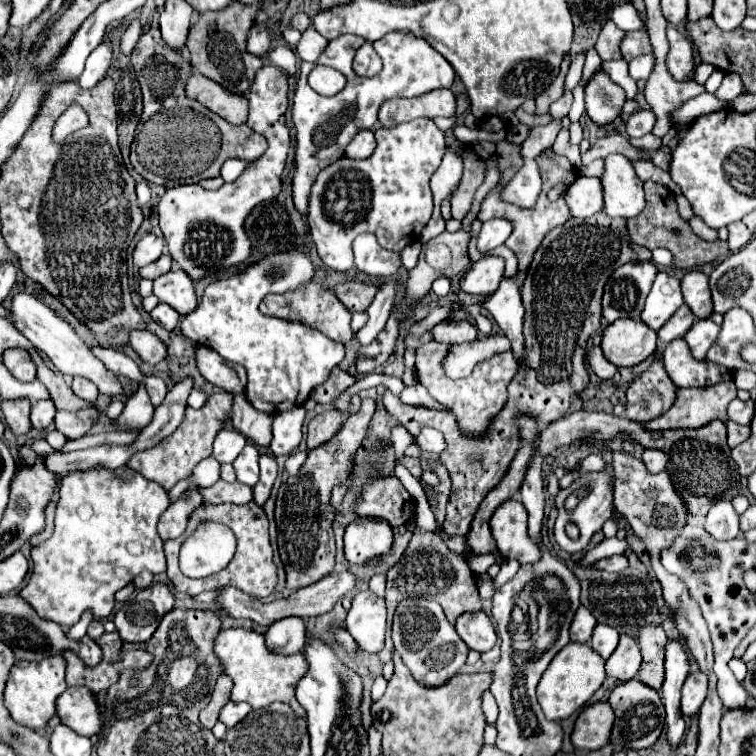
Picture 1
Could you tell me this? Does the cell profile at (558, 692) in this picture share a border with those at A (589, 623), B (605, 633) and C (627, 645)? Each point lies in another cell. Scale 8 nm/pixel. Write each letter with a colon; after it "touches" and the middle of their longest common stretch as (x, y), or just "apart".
A: touches (579, 642)
B: touches (596, 651)
C: touches (605, 668)

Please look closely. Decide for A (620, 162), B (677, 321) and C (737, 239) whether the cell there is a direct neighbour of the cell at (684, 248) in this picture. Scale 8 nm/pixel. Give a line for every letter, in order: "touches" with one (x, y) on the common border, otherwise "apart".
A: touches (645, 203)
B: apart
C: touches (728, 247)

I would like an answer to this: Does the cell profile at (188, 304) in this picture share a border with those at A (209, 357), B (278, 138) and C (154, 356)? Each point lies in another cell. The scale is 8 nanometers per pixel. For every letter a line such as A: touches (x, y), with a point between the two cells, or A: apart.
A: apart
B: touches (185, 272)
C: apart

